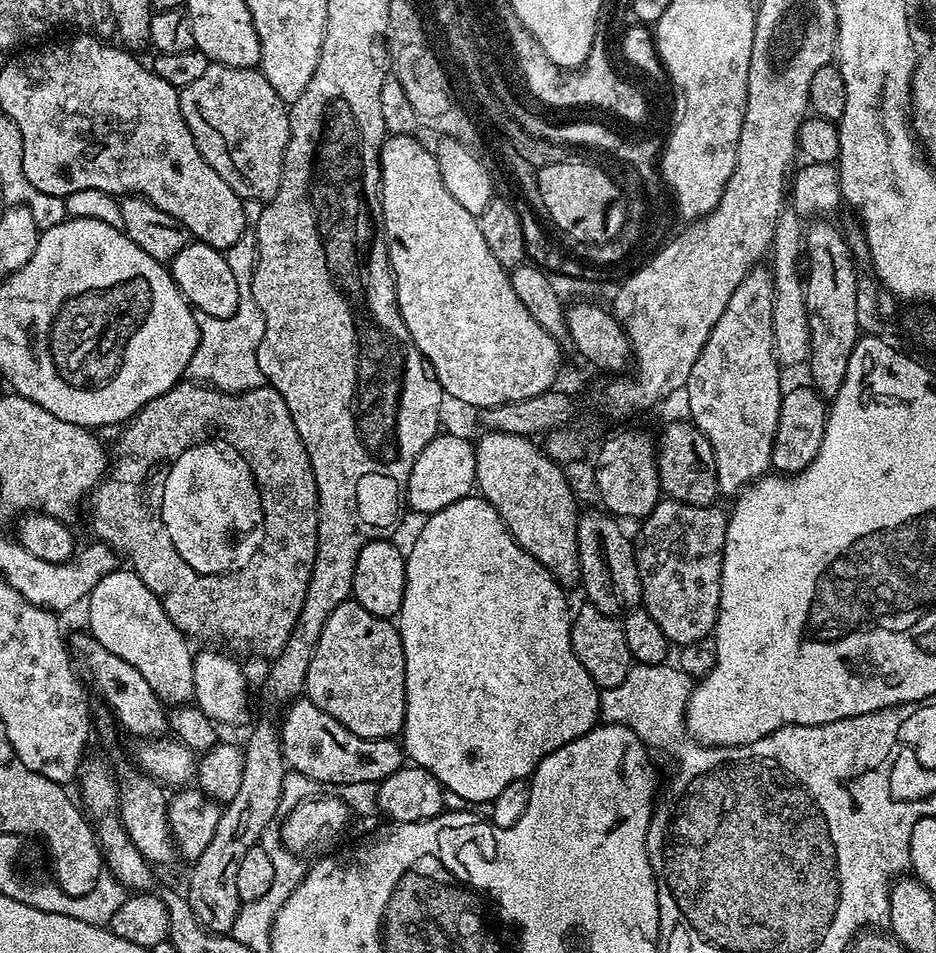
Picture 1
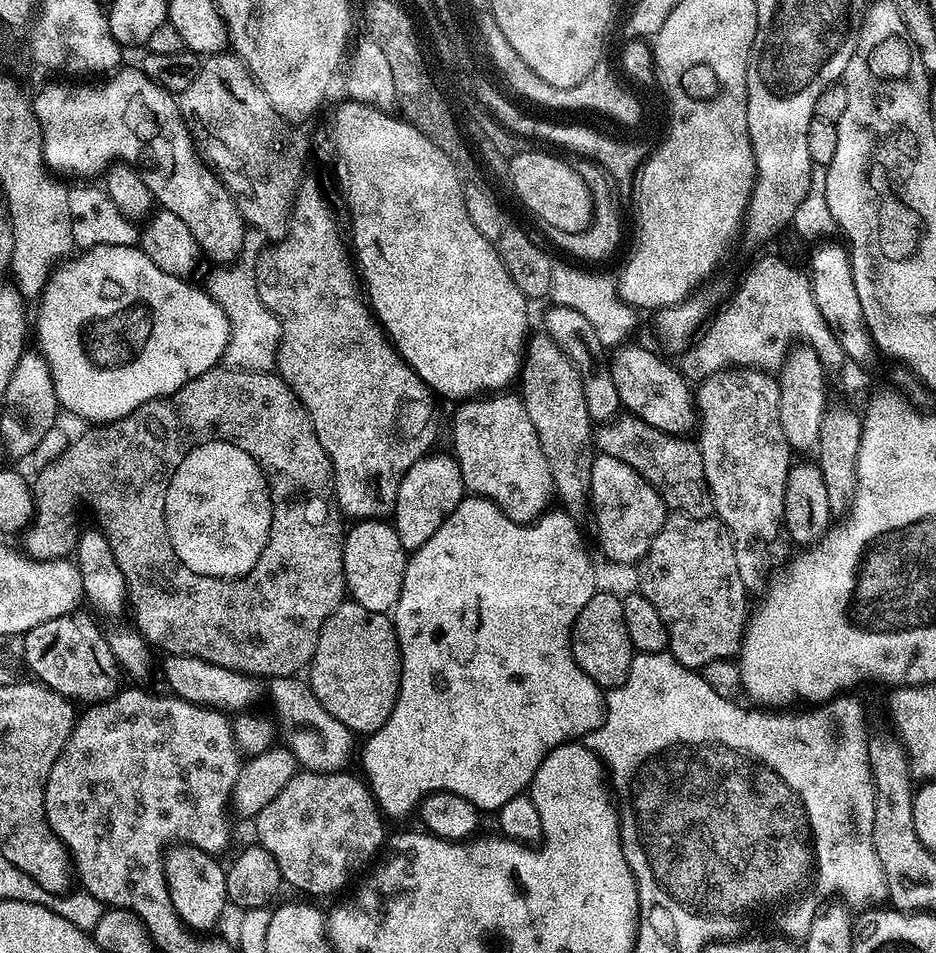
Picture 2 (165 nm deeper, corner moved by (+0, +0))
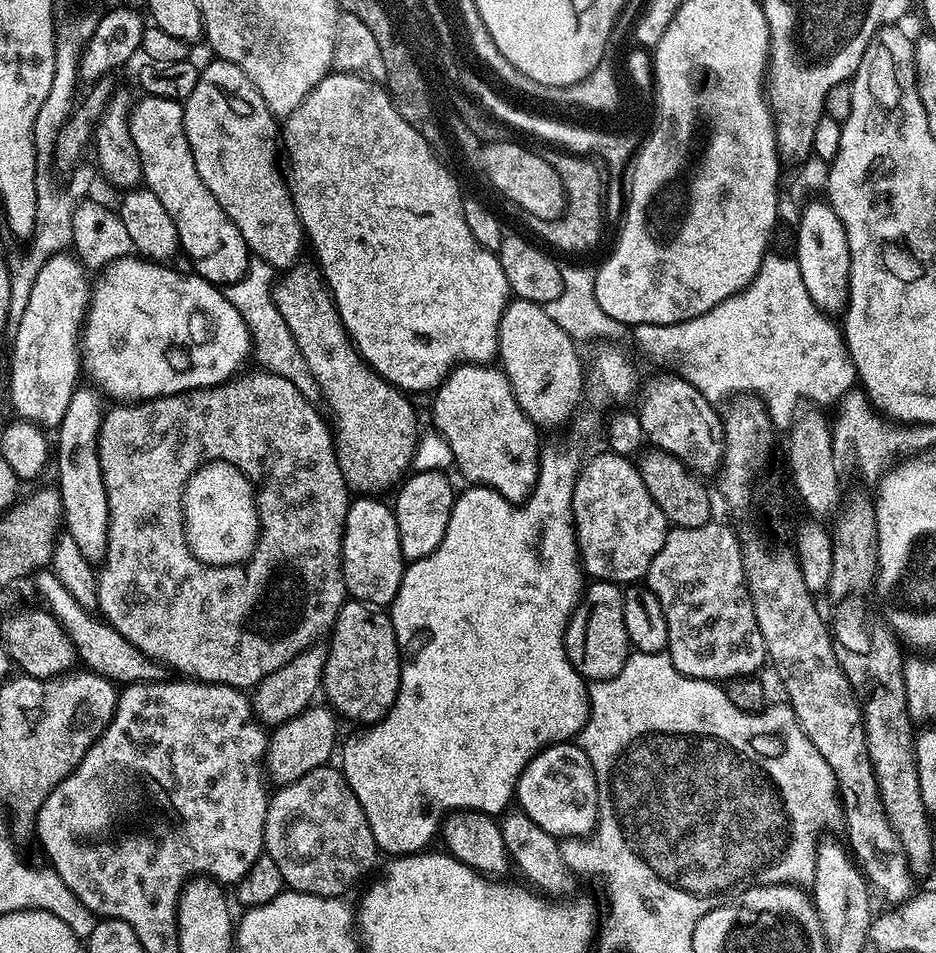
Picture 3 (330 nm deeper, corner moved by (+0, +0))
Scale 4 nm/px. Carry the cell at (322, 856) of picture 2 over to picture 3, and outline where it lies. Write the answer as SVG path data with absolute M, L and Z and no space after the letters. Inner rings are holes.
M336 766L310 770L310 774L298 778L293 784L277 787L271 793L266 810L264 852L274 858L278 870L282 870L285 885L291 891L337 898L350 891L371 870L378 857L376 839L370 830L370 822L366 822L362 802L354 798L354 790L350 790L343 772Z

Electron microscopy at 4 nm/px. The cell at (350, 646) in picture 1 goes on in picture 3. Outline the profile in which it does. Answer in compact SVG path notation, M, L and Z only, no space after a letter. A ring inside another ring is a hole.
M345 599L336 623L332 626L330 639L327 641L328 658L322 685L323 695L328 695L327 703L341 717L357 720L357 725L367 726L382 720L394 706L400 689L400 647L394 634L391 615L383 607L363 604L361 600Z

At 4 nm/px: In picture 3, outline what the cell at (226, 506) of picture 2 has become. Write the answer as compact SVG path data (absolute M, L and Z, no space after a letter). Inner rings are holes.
M211 461L198 469L184 488L184 528L192 553L204 564L241 565L252 555L259 536L254 486L244 473L224 461Z

